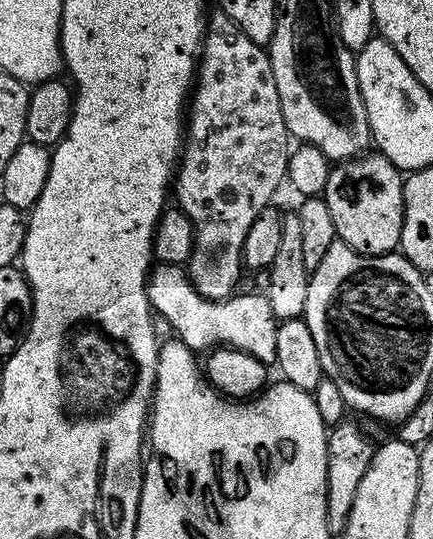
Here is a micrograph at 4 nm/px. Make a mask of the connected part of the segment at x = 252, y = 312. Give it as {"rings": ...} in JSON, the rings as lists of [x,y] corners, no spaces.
{"rings":[[[177,263],[155,264],[147,276],[146,296],[151,310],[175,330],[175,336],[191,351],[202,353],[217,346],[229,346],[248,352],[267,365],[275,364],[279,320],[267,294],[249,294],[238,293],[225,300],[206,299],[195,289],[187,270]]]}

